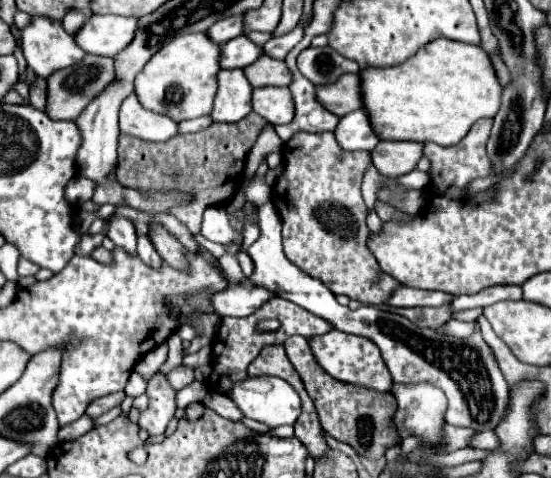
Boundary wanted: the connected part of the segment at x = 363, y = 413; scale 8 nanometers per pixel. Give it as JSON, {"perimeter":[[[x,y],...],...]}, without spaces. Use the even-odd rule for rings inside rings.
{"perimeter":[[[291,337],[285,343],[285,351],[287,351],[291,365],[299,373],[309,397],[315,403],[319,423],[325,433],[351,445],[357,453],[365,451],[369,455],[369,459],[377,459],[389,447],[397,445],[397,433],[395,433],[395,427],[391,425],[391,417],[395,413],[395,397],[391,393],[381,393],[375,389],[367,389],[361,385],[351,385],[351,383],[333,379],[317,363],[317,359],[311,351],[311,345],[307,343],[305,337]]]}

